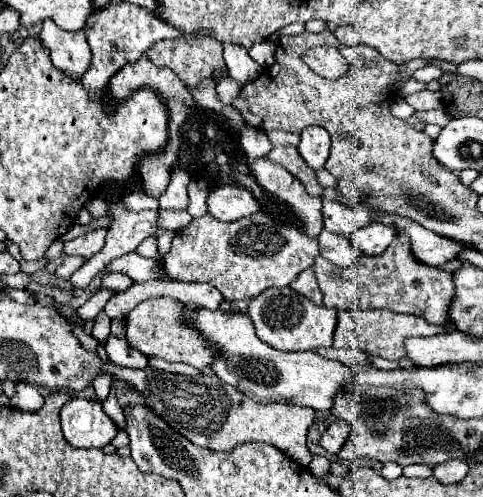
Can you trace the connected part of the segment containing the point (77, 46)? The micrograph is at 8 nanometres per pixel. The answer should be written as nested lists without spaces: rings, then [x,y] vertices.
[[[43,21],[37,39],[45,49],[49,49],[49,59],[57,71],[71,79],[83,77],[91,63],[91,51],[83,31],[65,31],[53,21]]]

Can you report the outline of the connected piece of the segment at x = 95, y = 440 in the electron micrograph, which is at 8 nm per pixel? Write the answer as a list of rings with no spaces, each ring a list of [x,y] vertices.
[[[73,397],[61,409],[61,431],[69,445],[103,447],[117,435],[117,425],[103,413],[99,401]]]

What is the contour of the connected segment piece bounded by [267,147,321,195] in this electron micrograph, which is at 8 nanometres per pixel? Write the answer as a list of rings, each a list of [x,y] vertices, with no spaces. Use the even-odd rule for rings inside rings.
[[[275,147],[275,149],[271,149],[267,153],[267,159],[277,163],[277,165],[281,165],[293,177],[297,177],[305,185],[307,193],[321,195],[321,185],[315,179],[315,171],[301,159],[301,155],[297,153],[295,147]]]

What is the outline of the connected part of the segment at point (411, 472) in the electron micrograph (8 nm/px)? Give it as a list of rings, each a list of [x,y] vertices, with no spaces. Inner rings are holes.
[[[407,465],[403,469],[405,477],[429,477],[433,471],[427,465]]]

